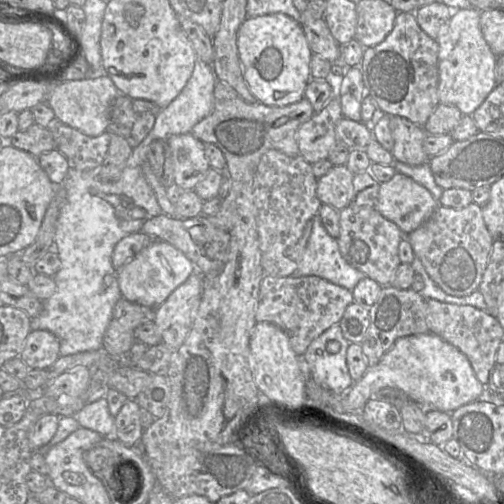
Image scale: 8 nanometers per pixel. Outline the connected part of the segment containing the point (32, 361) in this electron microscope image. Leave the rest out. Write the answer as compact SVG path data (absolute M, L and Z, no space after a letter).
M31 330L19 358L29 369L46 370L60 357L59 339L46 330Z

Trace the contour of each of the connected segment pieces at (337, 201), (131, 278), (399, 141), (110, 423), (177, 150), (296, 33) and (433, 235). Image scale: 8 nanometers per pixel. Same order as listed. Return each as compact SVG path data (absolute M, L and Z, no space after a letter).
M346 165L334 166L317 180L316 195L322 204L337 211L349 205L353 191L352 173Z
M154 240L117 270L117 281L122 298L156 309L195 271L193 263L179 249L161 240Z
M390 116L390 130L394 140L392 155L395 161L417 166L429 162L424 151L424 139L427 135L422 126L400 116Z
M105 397L92 403L86 403L75 418L80 427L98 432L103 437L114 435L115 417L110 414Z
M191 133L172 135L166 140L174 164L174 182L184 191L193 190L211 169L205 144Z
M283 13L246 18L237 33L238 55L244 80L256 101L286 106L304 98L311 80L312 52L300 23Z
M474 202L462 209L439 205L418 229L406 236L412 246L414 255L420 259L430 278L446 294L451 296L468 296L478 290L487 267L494 239L486 227L482 209L483 207Z

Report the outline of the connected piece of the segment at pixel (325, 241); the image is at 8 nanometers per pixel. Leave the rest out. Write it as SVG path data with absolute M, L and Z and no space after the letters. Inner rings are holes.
M316 214L312 219L310 238L298 261L298 268L291 276L317 276L352 292L358 282L367 276L342 257L337 239L328 234L320 216Z

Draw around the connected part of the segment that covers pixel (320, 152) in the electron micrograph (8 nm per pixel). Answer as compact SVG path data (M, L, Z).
M334 95L321 111L299 127L299 155L310 164L327 159L337 143L335 128L341 118L340 100Z

